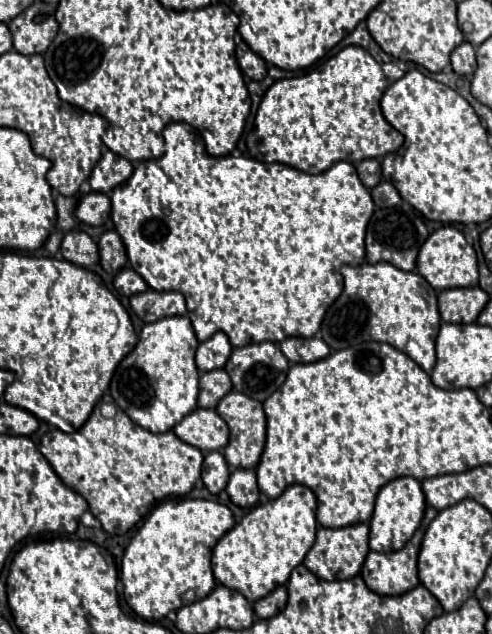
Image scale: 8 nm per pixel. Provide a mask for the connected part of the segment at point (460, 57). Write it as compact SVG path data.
M463 41L453 53L451 53L451 67L455 73L471 77L475 73L475 47L467 41Z

